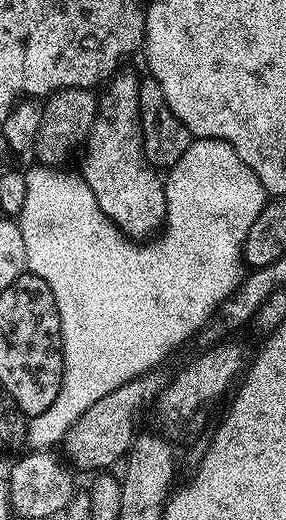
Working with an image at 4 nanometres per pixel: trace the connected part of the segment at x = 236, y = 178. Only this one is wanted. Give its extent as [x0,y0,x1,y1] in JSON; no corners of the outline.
[17,139,269,451]

